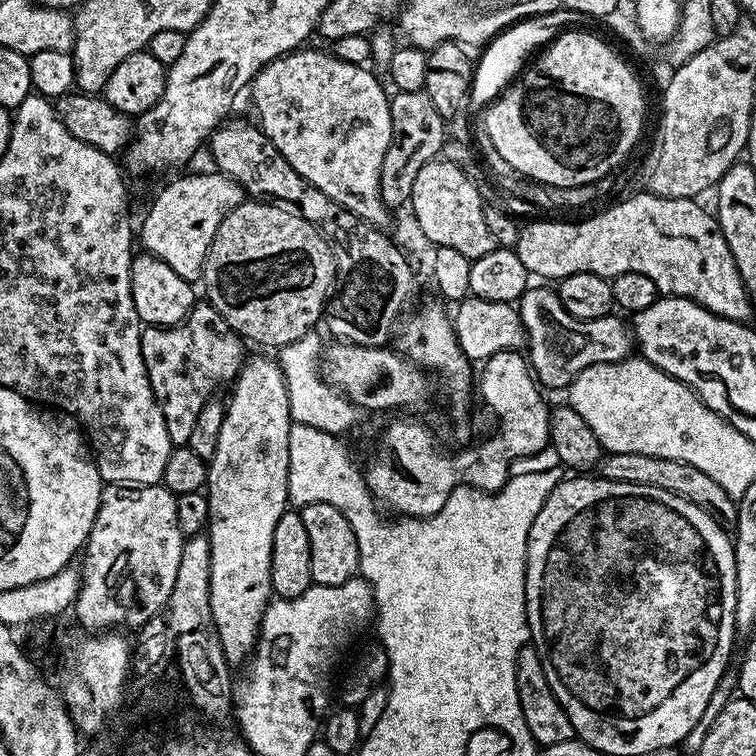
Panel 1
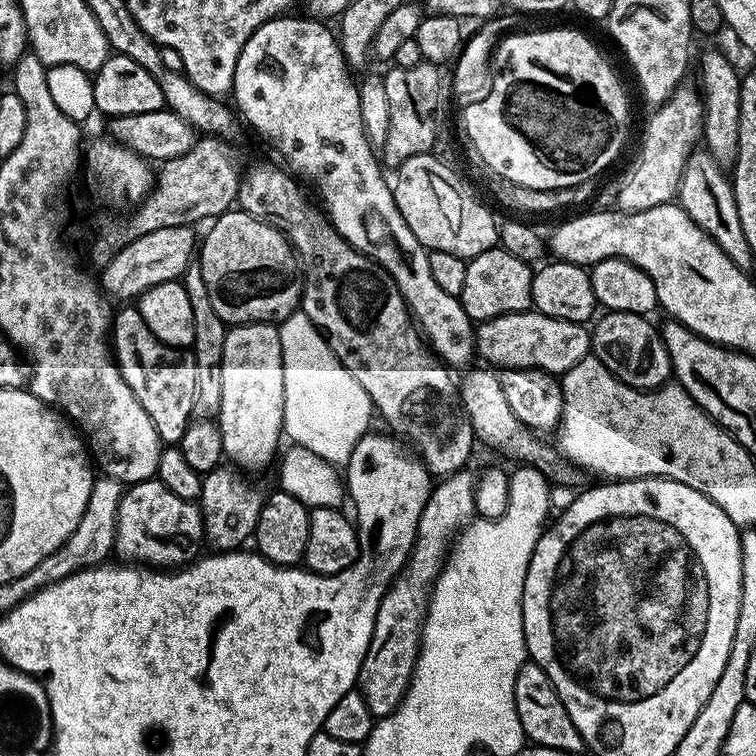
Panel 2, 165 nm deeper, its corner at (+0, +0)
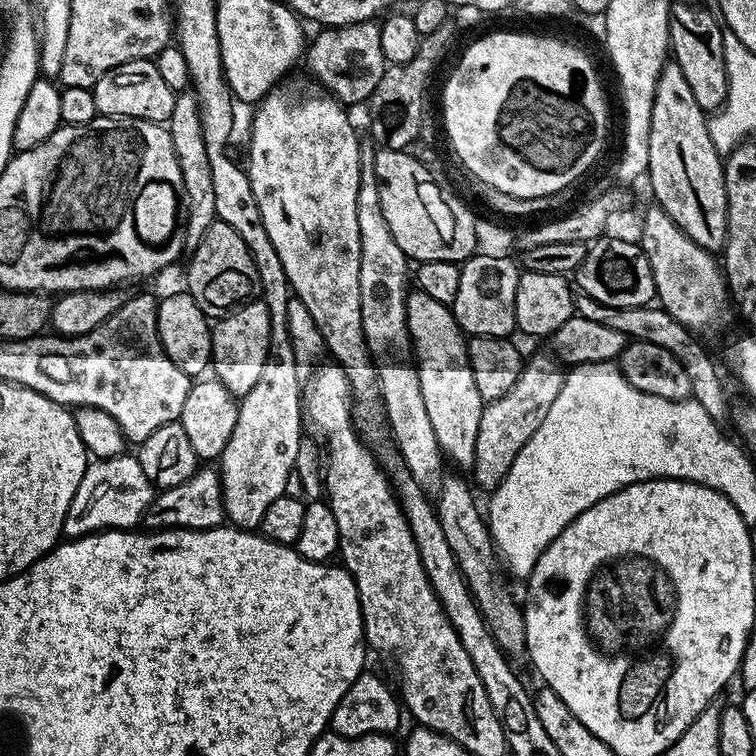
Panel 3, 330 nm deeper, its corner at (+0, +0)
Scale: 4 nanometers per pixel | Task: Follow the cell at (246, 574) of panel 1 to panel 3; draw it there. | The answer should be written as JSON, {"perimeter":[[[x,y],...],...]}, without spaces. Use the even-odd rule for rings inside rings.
{"perimeter":[[[256,298],[245,302],[219,317],[212,328],[211,371],[215,379],[226,386],[232,395],[239,398],[253,389],[262,374],[262,365],[266,362],[266,350],[270,338],[270,314],[263,299]]]}

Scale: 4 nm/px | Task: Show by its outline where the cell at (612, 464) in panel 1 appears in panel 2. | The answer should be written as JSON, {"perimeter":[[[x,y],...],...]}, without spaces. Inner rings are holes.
{"perimeter":[[[469,367],[463,373],[463,375],[465,374],[464,384],[462,380],[462,387],[458,392],[464,413],[468,416],[472,427],[473,437],[479,443],[481,440],[494,451],[501,452],[502,455],[509,456],[512,460],[520,460],[516,462],[523,462],[529,468],[536,468],[541,474],[548,477],[553,485],[572,485],[580,475],[579,469],[572,465],[557,447],[552,445],[551,448],[544,441],[547,439],[541,438],[522,422],[518,422],[514,410],[510,410],[510,405],[506,402],[506,394],[502,394],[500,377],[491,367],[476,367]]]}

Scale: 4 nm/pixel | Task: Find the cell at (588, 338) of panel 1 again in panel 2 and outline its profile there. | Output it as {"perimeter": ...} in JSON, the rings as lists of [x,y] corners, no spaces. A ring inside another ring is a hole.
{"perimeter":[[[605,311],[603,315],[595,321],[596,329],[593,327],[590,332],[591,355],[597,356],[602,366],[606,366],[606,370],[610,370],[622,383],[629,384],[631,388],[651,390],[662,388],[669,383],[673,375],[672,363],[657,325],[652,325],[648,316],[629,312]]]}

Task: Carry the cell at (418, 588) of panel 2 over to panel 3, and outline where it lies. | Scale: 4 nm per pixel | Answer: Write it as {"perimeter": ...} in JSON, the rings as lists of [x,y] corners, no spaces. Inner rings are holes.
{"perimeter":[[[536,354],[525,361],[518,381],[502,396],[489,401],[483,410],[478,424],[475,462],[472,467],[473,481],[486,492],[495,491],[502,478],[513,465],[518,451],[538,432],[546,418],[547,411],[554,404],[554,399],[564,385],[565,373],[558,368],[559,363],[551,356]]]}

